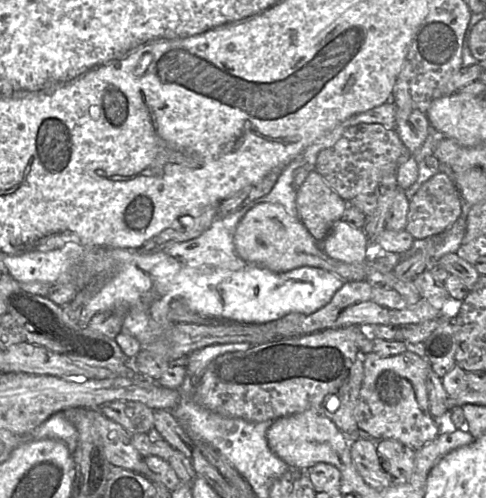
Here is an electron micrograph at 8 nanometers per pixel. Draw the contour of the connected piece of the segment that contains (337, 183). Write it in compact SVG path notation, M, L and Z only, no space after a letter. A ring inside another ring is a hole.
M360 123L348 127L334 145L321 150L315 166L325 182L350 201L358 195L376 193L384 172L397 170L405 152L408 149L394 128L381 123Z

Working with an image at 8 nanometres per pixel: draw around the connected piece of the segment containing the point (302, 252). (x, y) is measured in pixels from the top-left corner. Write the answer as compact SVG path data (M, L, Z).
M271 202L253 206L242 217L235 230L234 247L244 261L272 272L287 272L301 266L312 266L333 272L350 282L373 278L373 263L377 258L370 255L365 262L345 263L329 257L298 217L289 214L281 204Z

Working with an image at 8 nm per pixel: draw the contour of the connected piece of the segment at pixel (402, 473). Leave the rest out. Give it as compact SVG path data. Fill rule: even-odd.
M395 439L377 441L376 449L383 469L395 482L410 478L415 466L415 450Z

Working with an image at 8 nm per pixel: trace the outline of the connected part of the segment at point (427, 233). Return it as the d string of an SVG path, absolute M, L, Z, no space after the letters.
M437 173L424 182L409 200L406 230L415 240L438 236L453 225L462 214L462 198L454 180L446 173Z

